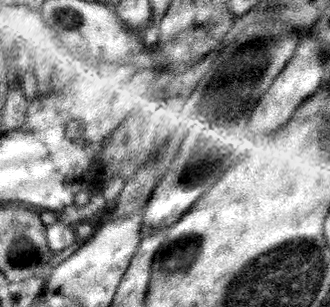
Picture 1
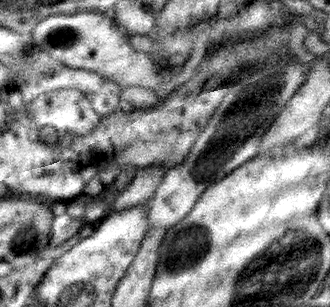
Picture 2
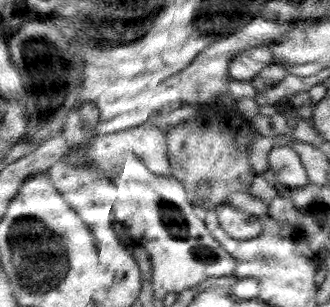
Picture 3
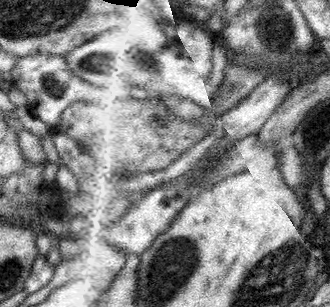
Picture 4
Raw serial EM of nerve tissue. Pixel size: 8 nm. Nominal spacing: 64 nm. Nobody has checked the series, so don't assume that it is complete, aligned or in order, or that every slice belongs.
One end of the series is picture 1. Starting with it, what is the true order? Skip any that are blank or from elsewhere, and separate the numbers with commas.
1, 2, 4, 3

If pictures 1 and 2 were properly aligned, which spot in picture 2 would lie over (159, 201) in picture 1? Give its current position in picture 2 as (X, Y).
(175, 185)

